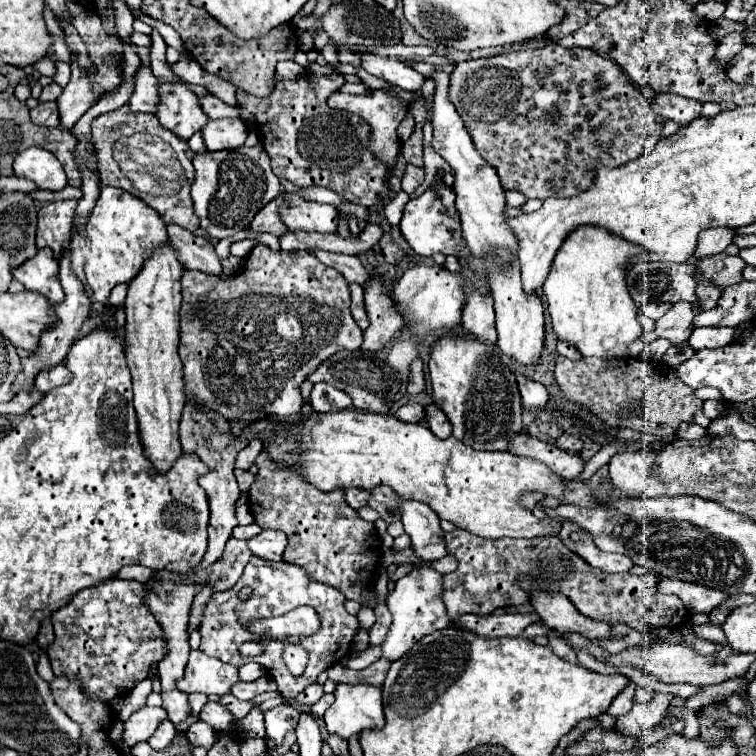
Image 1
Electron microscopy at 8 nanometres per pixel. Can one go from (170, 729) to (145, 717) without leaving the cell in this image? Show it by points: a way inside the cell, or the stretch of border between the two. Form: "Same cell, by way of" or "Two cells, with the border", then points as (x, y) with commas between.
Two cells, with the border (148, 741), (150, 736), (156, 731), (156, 728), (167, 719)

